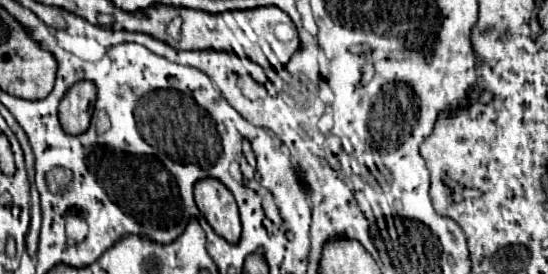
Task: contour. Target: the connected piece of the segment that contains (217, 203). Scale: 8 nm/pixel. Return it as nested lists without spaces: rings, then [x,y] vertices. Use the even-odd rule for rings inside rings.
[[[205,177],[195,183],[195,203],[209,225],[225,237],[237,243],[241,237],[241,221],[233,193],[217,179]]]

